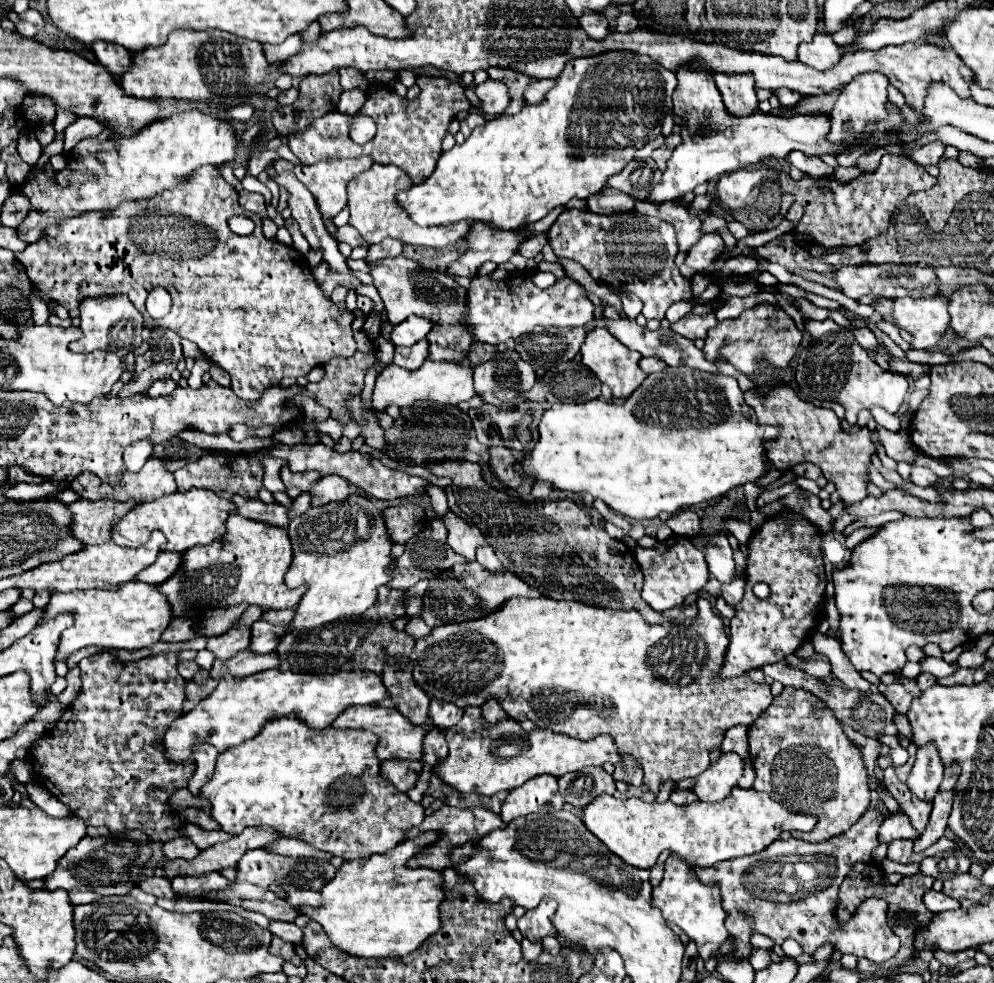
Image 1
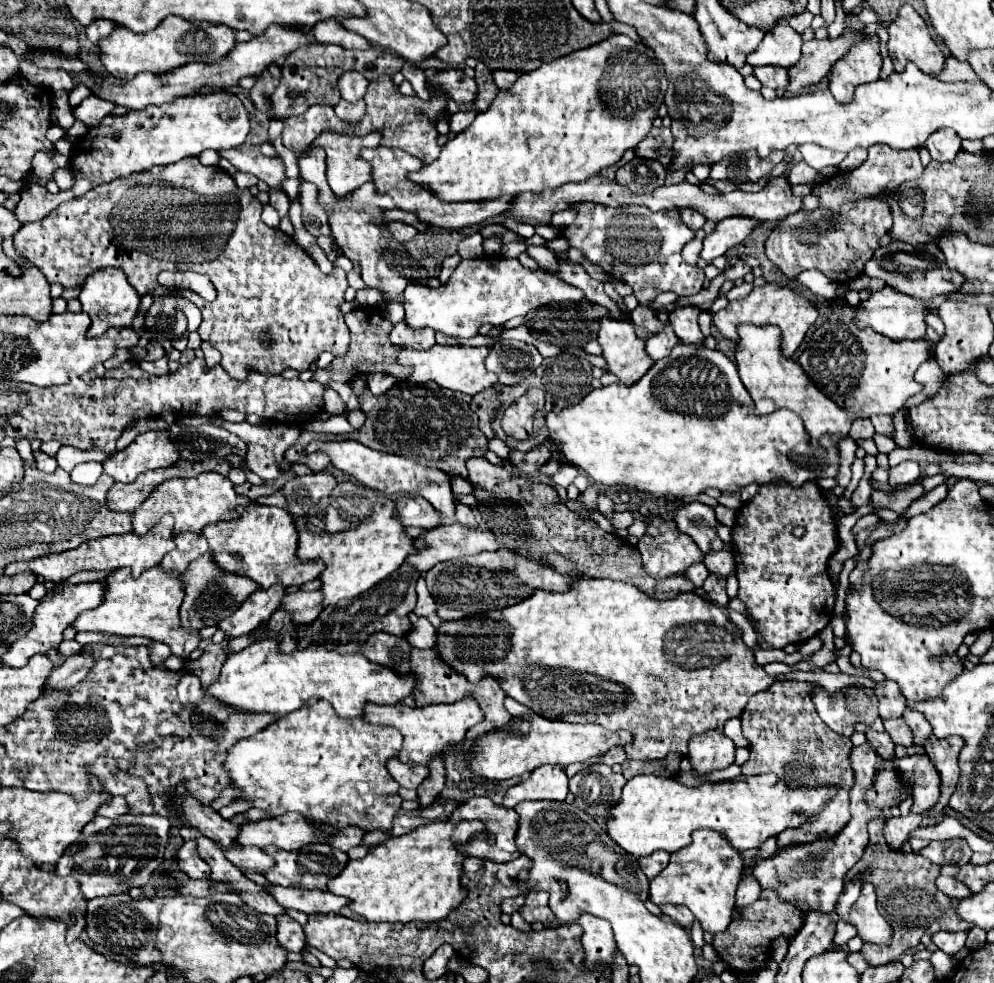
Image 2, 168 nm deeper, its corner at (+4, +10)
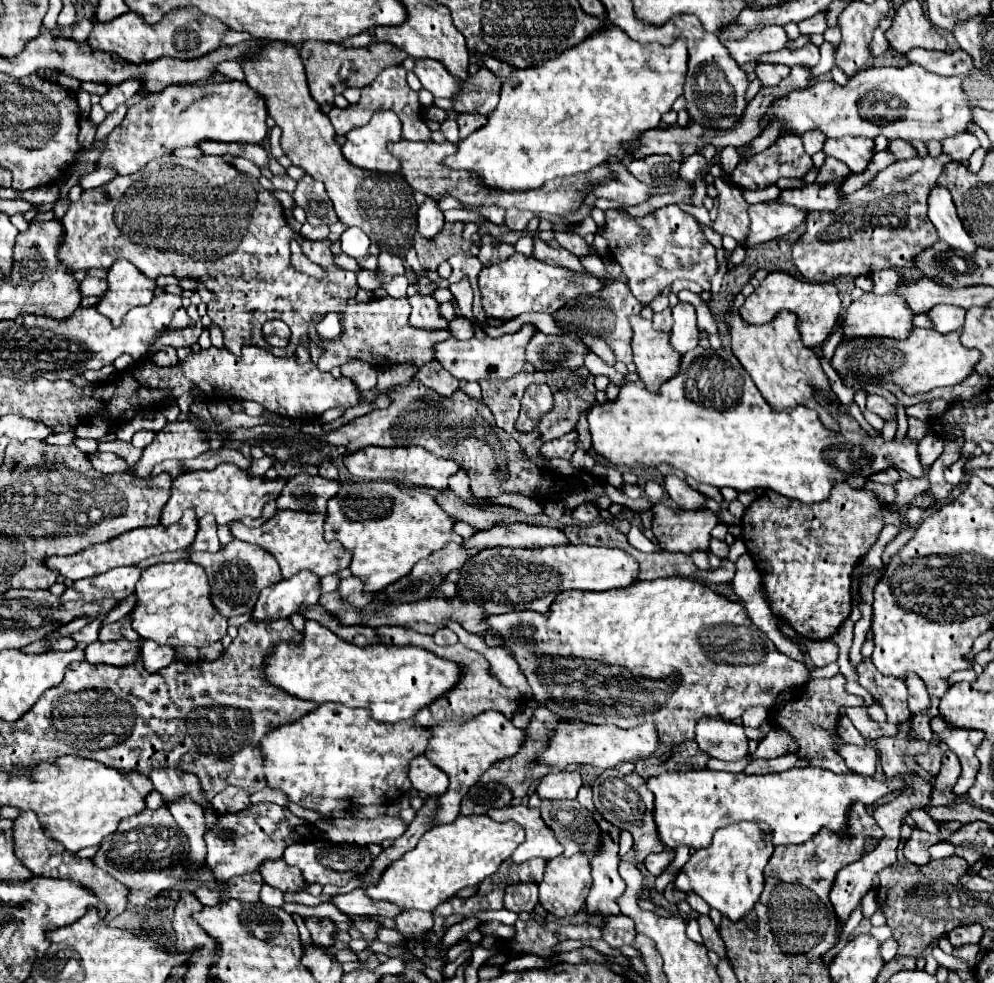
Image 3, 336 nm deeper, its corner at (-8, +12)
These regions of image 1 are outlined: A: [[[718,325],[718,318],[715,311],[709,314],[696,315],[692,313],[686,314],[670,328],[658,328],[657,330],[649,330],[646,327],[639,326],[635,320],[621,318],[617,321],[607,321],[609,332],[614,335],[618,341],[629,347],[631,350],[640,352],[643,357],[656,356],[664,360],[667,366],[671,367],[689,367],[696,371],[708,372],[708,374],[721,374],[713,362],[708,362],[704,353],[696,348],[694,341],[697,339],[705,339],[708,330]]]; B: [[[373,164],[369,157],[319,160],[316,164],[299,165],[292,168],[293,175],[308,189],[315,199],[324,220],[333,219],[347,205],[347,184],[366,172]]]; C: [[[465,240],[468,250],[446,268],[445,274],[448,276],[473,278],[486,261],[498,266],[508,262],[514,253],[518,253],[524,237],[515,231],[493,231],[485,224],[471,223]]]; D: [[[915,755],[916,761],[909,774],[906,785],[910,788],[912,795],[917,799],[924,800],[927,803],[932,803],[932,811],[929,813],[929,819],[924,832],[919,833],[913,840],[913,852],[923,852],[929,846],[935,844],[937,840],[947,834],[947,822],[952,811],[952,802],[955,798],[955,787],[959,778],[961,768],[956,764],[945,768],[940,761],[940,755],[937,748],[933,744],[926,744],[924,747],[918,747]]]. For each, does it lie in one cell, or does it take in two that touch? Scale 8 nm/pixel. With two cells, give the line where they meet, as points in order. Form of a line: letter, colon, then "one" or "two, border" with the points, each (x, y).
A: two, border (670, 327), (675, 332), (693, 341)
B: one
C: one
D: two, border (945, 768), (942, 772), (942, 781), (939, 784), (939, 789), (931, 802)

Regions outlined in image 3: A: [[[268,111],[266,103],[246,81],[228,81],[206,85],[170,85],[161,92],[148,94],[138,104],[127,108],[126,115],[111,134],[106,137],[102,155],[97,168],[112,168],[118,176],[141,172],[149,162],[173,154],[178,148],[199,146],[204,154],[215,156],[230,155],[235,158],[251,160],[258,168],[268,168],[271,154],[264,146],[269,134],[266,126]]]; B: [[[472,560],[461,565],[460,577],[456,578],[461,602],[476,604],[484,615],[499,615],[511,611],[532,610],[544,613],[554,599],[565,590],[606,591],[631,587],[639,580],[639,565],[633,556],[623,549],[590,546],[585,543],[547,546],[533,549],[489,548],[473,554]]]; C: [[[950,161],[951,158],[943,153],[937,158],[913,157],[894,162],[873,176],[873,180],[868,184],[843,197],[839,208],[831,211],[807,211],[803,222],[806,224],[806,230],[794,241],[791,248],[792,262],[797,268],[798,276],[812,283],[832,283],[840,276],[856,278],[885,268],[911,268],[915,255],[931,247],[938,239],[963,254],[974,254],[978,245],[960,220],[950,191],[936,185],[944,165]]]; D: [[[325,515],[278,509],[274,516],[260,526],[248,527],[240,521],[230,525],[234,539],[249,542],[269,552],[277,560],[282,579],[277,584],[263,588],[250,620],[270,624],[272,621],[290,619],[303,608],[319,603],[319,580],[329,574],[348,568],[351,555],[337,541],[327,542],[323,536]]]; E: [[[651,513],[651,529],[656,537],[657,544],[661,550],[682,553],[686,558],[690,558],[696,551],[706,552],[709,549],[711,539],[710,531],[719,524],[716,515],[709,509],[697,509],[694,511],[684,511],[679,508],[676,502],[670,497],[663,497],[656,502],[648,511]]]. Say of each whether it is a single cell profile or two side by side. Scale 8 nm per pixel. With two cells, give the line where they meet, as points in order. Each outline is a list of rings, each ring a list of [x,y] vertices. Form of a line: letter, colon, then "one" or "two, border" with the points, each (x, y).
A: two, border (263, 144), (204, 140), (198, 145)
B: one
C: two, border (935, 184), (926, 198), (926, 215), (939, 238)
D: two, border (282, 579), (303, 570), (311, 571), (319, 579)
E: one

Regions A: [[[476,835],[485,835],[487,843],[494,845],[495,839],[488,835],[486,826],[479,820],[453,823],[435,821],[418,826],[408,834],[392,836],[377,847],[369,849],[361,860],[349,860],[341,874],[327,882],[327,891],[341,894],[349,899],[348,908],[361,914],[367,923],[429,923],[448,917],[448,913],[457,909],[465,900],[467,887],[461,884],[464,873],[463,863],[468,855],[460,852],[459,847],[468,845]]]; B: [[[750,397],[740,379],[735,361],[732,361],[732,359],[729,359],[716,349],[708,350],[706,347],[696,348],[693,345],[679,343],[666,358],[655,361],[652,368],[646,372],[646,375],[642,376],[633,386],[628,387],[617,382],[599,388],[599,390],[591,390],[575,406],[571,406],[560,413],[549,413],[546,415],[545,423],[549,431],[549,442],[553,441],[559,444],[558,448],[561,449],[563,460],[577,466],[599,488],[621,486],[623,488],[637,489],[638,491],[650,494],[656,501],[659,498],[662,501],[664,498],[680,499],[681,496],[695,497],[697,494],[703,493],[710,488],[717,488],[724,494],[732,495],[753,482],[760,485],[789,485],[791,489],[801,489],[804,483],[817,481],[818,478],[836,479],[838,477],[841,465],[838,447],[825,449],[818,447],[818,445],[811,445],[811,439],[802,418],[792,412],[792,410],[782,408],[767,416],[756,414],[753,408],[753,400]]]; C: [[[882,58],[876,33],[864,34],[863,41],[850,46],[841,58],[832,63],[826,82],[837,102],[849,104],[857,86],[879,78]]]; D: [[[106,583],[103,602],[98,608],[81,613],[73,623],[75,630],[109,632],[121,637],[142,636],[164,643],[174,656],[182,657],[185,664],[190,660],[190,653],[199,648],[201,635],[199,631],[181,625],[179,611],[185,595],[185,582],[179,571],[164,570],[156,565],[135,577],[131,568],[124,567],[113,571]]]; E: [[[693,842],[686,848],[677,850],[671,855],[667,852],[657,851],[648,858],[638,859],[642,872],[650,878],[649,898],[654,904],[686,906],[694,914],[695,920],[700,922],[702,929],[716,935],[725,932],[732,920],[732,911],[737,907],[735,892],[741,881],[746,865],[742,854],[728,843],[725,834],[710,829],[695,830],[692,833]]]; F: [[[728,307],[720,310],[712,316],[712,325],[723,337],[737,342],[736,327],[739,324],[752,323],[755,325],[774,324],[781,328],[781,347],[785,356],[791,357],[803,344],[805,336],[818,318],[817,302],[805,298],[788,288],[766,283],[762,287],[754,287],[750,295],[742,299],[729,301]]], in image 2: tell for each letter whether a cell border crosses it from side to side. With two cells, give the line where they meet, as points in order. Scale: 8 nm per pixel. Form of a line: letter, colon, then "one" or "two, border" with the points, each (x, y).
A: one
B: one
C: one
D: one
E: two, border (670, 855), (667, 863), (650, 881)
F: one

